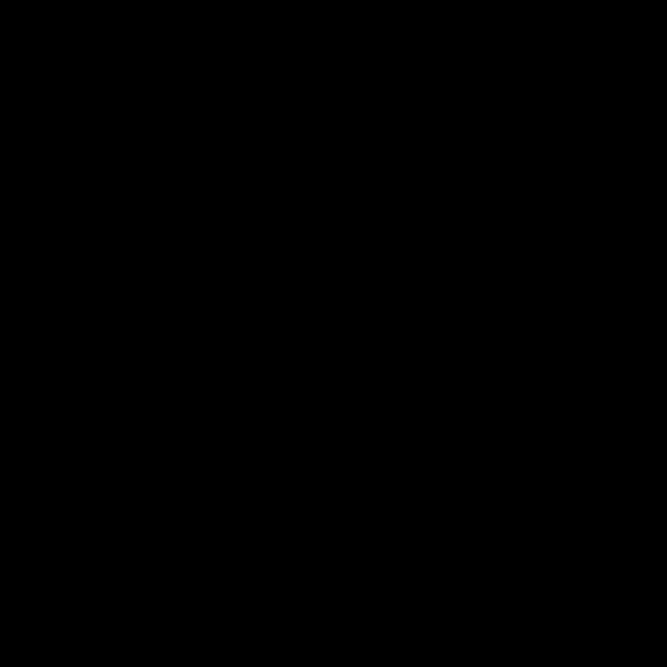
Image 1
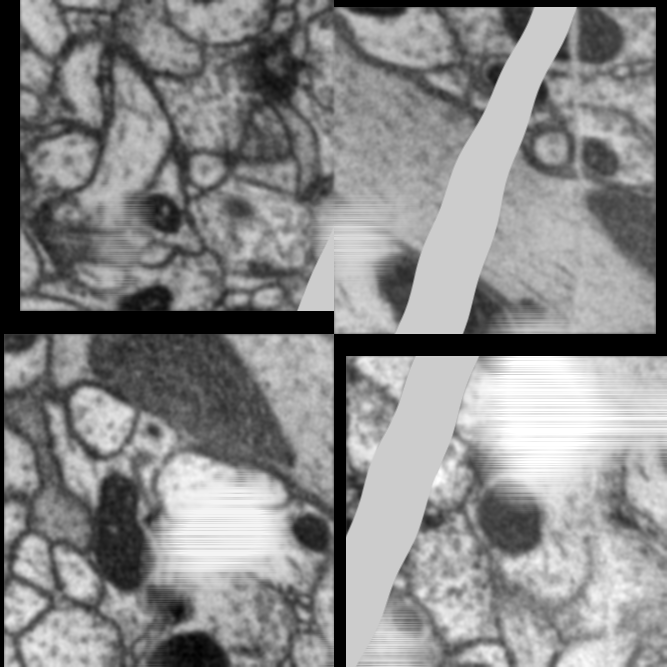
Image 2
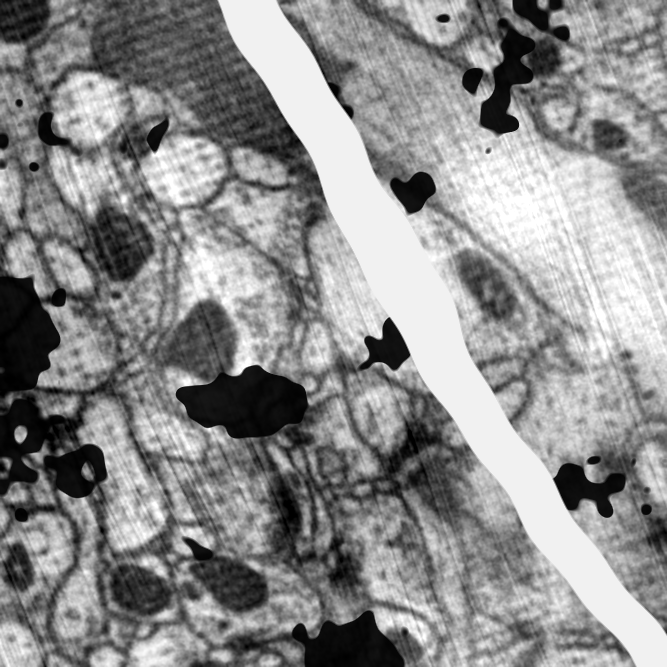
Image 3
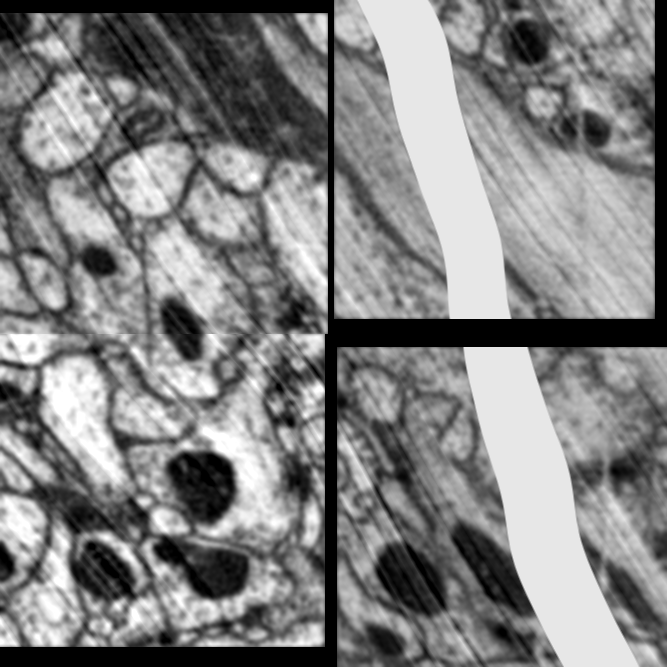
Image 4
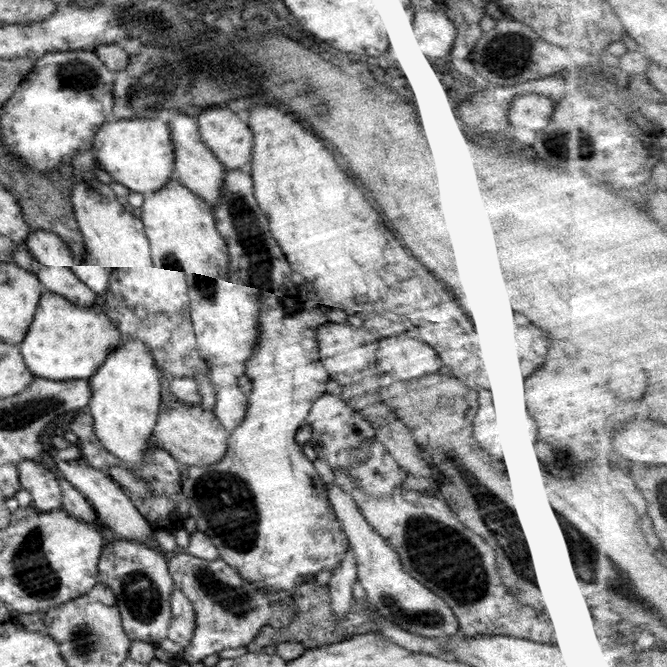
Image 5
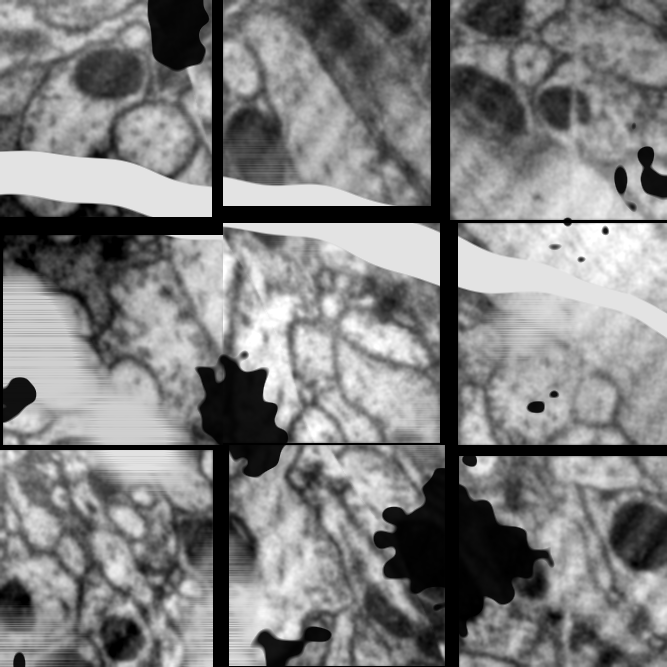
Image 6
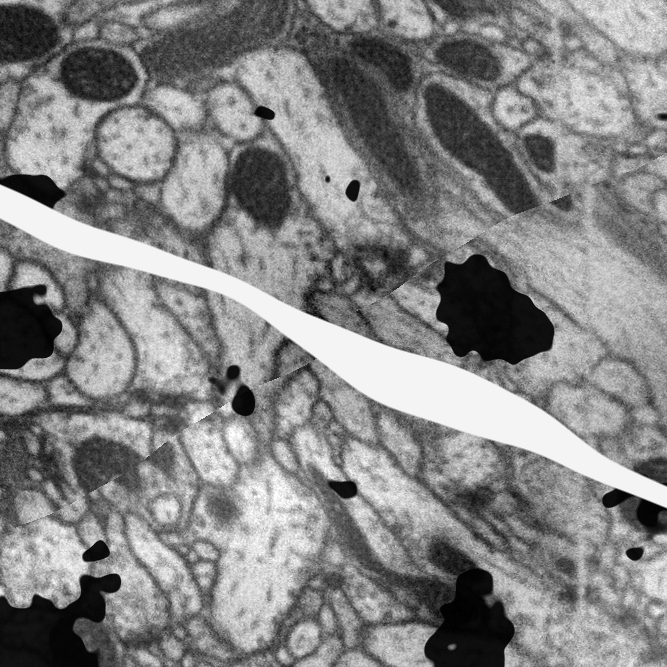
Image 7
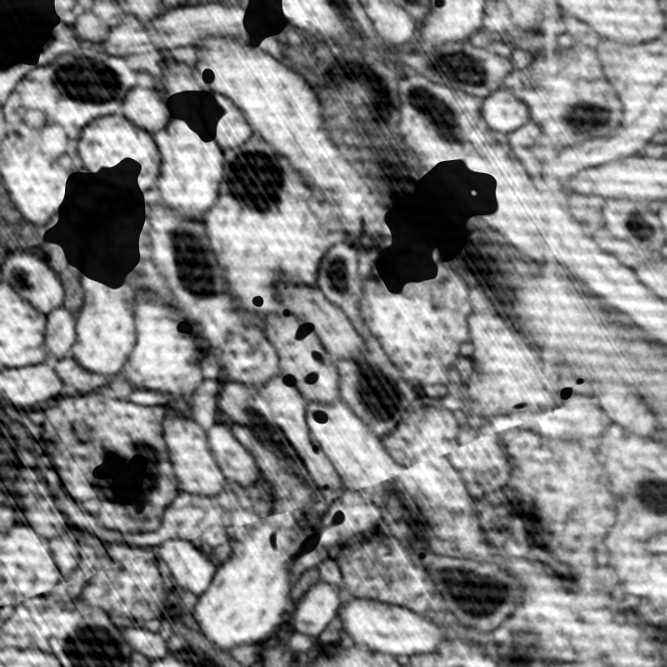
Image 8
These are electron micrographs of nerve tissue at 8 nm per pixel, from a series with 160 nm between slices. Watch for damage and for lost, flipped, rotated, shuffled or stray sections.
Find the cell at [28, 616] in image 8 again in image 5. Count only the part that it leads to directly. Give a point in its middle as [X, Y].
[89, 633]

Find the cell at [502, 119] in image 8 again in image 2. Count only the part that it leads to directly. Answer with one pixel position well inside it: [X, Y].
[553, 147]

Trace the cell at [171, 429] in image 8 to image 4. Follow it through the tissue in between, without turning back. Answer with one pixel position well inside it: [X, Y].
[141, 416]

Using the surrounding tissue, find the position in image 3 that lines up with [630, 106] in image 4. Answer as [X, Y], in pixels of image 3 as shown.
[640, 115]

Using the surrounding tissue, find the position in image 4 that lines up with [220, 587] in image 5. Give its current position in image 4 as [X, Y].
[189, 564]

